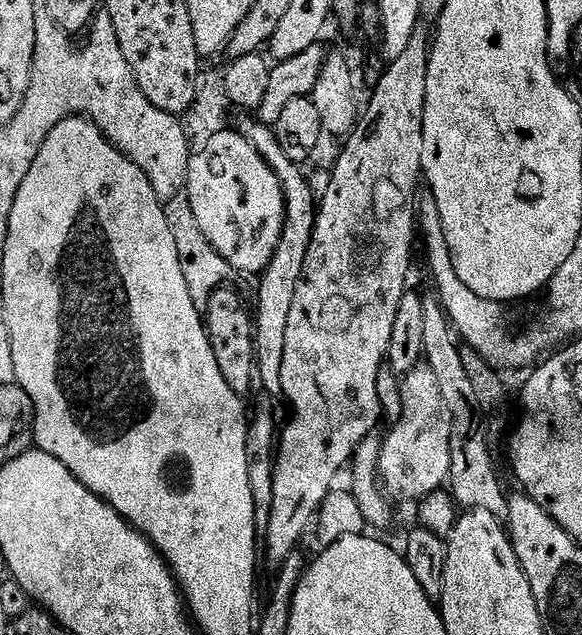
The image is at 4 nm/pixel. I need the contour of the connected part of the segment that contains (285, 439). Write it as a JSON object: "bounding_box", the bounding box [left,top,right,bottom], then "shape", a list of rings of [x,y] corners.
{"bounding_box":[265,23,432,568],"shape":[[[420,23],[412,32],[412,40],[408,48],[398,58],[393,59],[385,67],[382,78],[373,87],[370,103],[365,103],[358,119],[358,125],[345,139],[342,151],[334,162],[334,171],[330,174],[330,183],[326,186],[326,195],[321,195],[320,205],[316,210],[312,240],[308,244],[308,256],[304,256],[302,279],[296,288],[296,300],[292,300],[292,312],[288,312],[288,328],[284,328],[284,360],[280,364],[281,397],[290,401],[290,419],[284,422],[280,430],[280,441],[276,446],[276,461],[274,463],[275,499],[272,500],[271,523],[268,524],[267,552],[265,561],[278,568],[288,560],[298,549],[298,541],[306,529],[311,529],[312,523],[322,509],[322,501],[331,490],[335,489],[338,473],[351,465],[354,453],[369,434],[379,428],[378,422],[383,417],[380,397],[377,396],[377,377],[386,362],[388,344],[392,340],[392,324],[396,321],[396,308],[400,308],[400,300],[408,292],[406,281],[410,278],[410,253],[414,250],[414,230],[416,234],[416,195],[420,189],[422,173],[422,153],[424,152],[424,96],[428,88],[429,49],[432,45],[432,31],[423,29]]]}

